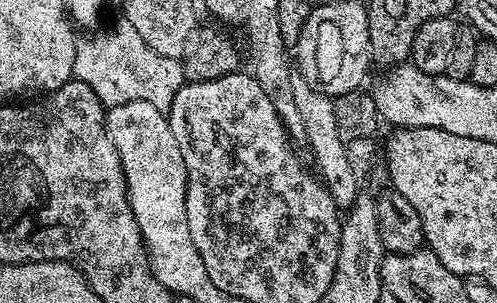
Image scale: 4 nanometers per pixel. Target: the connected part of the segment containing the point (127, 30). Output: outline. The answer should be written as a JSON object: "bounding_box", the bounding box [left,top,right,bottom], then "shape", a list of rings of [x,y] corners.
{"bounding_box":[74,22,185,113],"shape":[[[126,22],[112,31],[105,31],[76,38],[74,78],[89,85],[104,108],[110,109],[129,101],[149,101],[149,105],[154,105],[156,109],[165,113],[170,111],[173,97],[185,82],[182,62],[153,53],[153,49],[141,41],[137,29]]]}

